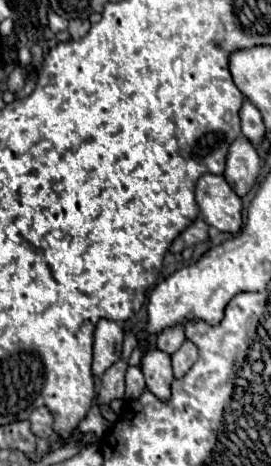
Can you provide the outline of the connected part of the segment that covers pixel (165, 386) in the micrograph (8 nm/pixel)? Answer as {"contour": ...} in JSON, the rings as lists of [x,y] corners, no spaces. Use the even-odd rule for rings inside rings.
{"contour":[[[159,349],[147,351],[141,363],[141,371],[145,375],[147,389],[161,401],[167,401],[171,395],[173,371],[171,371],[171,357]]]}

